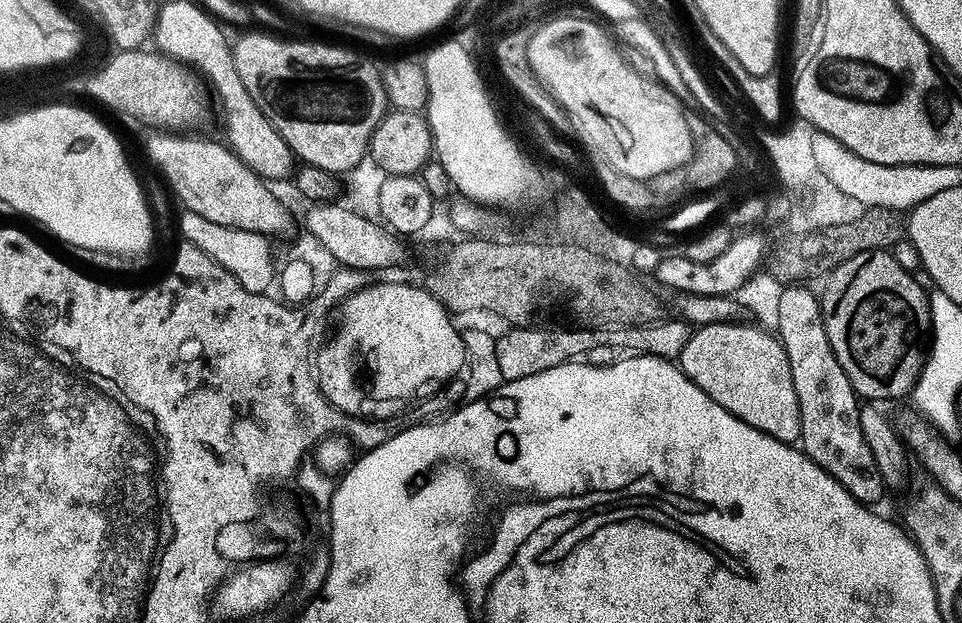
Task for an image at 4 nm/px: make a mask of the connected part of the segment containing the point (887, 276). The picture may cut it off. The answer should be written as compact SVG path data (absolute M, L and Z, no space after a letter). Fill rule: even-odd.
M874 249L869 252L855 254L848 261L842 262L838 267L833 269L823 281L824 293L820 296L818 307L824 325L826 326L826 338L830 338L830 346L834 350L834 354L838 358L838 362L842 366L842 370L846 370L846 378L850 378L852 388L857 394L857 397L863 398L868 402L885 402L884 400L896 400L899 396L907 397L911 393L912 388L919 378L920 371L923 369L926 357L926 349L930 344L930 329L934 324L932 318L932 308L928 305L928 296L924 293L924 288L892 257L893 253L885 249Z

